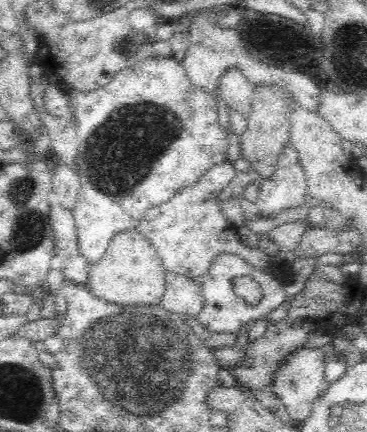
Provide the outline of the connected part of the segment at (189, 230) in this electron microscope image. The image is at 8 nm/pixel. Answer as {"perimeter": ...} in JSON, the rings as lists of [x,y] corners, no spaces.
{"perimeter":[[[232,162],[213,165],[196,184],[179,190],[167,203],[149,209],[139,221],[139,232],[154,245],[166,272],[199,282],[209,271],[213,260],[221,254],[235,254],[256,270],[267,271],[272,267],[272,258],[267,252],[245,246],[240,241],[238,227],[225,220],[220,202],[215,200],[217,193],[223,191],[235,174]]]}

